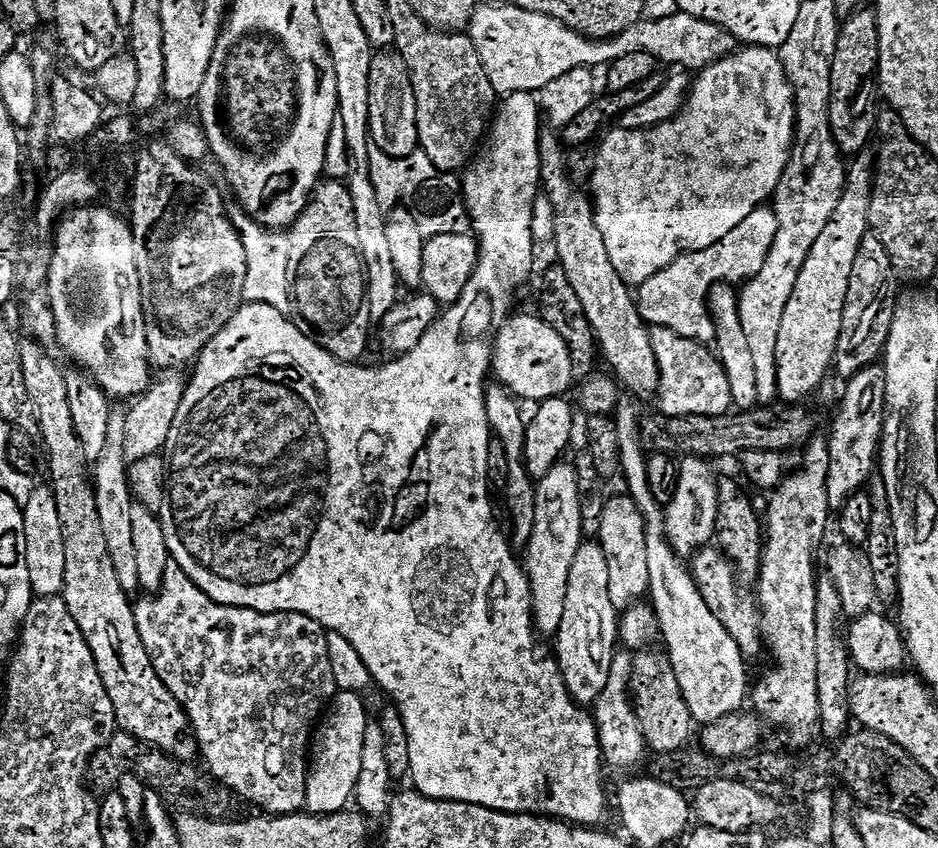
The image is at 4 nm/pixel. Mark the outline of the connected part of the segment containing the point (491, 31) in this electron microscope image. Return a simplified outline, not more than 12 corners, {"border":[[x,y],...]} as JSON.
{"border":[[515,3],[466,29],[498,94],[539,93],[626,54],[703,70],[727,29],[676,11],[590,40]]}

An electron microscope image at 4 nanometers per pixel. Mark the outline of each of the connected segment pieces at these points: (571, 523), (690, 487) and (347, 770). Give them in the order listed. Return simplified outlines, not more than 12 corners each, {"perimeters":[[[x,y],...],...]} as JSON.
{"perimeters":[[[575,463],[536,485],[526,571],[532,618],[555,637],[586,540]],[[685,455],[664,508],[673,550],[691,557],[716,535],[720,489],[707,459]],[[340,692],[317,727],[309,813],[345,811],[356,795],[370,723],[359,693]]]}

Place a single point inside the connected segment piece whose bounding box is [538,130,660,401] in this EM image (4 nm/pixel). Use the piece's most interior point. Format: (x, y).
(624, 339)

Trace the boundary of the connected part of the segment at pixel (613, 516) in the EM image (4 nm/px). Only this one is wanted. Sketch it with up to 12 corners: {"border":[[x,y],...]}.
{"border":[[628,494],[605,502],[598,543],[610,597],[627,610],[649,595],[647,526]]}

